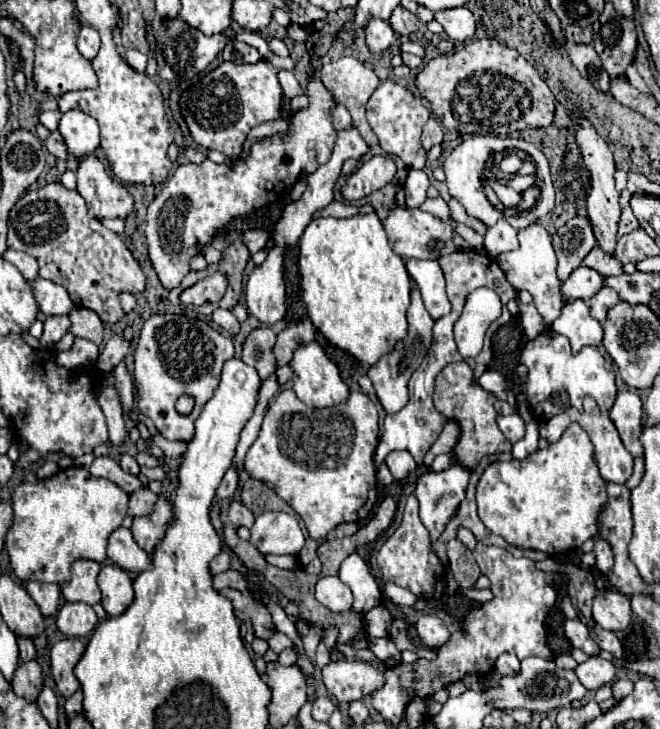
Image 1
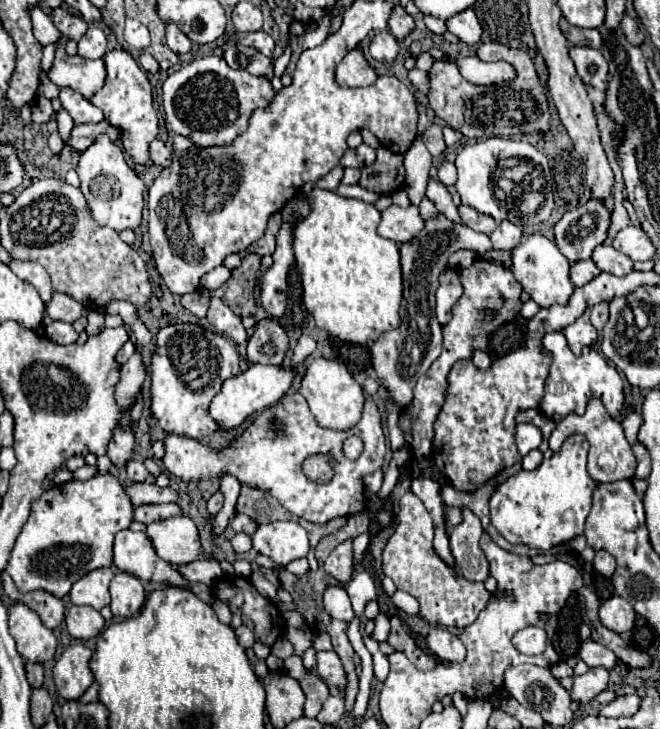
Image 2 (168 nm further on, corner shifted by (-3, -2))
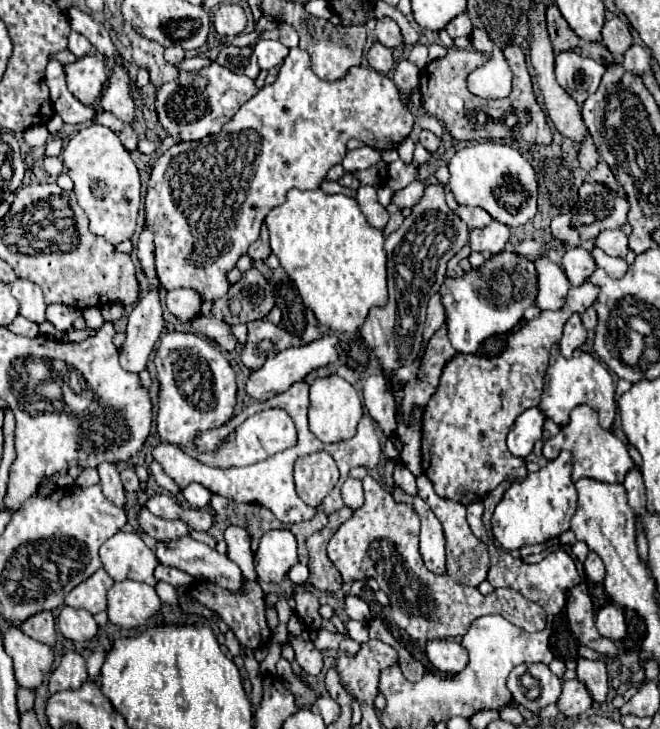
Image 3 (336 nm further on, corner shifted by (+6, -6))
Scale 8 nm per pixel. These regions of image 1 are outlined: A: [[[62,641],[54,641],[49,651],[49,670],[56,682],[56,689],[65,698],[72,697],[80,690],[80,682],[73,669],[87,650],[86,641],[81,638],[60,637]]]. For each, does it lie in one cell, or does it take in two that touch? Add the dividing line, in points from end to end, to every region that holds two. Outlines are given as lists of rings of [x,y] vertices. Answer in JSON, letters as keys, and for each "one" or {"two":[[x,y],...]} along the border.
{"A":"one"}

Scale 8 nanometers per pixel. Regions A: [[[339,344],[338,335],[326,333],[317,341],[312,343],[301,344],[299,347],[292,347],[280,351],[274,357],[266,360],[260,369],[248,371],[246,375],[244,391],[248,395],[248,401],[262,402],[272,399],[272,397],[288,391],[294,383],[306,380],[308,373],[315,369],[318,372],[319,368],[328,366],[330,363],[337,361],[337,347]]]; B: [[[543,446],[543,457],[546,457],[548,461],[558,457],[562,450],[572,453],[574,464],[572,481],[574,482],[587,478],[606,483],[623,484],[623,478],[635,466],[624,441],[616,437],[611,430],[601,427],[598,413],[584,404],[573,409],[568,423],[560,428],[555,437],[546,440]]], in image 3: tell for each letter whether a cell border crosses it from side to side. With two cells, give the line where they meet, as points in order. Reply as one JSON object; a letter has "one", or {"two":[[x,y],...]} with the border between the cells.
{"A":"one","B":"one"}

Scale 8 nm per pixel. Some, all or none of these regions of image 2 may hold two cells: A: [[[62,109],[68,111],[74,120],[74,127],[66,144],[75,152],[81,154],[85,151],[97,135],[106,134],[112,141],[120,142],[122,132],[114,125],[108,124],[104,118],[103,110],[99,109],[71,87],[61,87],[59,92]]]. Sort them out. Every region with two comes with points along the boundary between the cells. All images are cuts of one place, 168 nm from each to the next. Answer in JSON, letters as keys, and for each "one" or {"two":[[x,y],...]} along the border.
{"A":{"two":[[104,118],[96,122],[75,124]]}}

